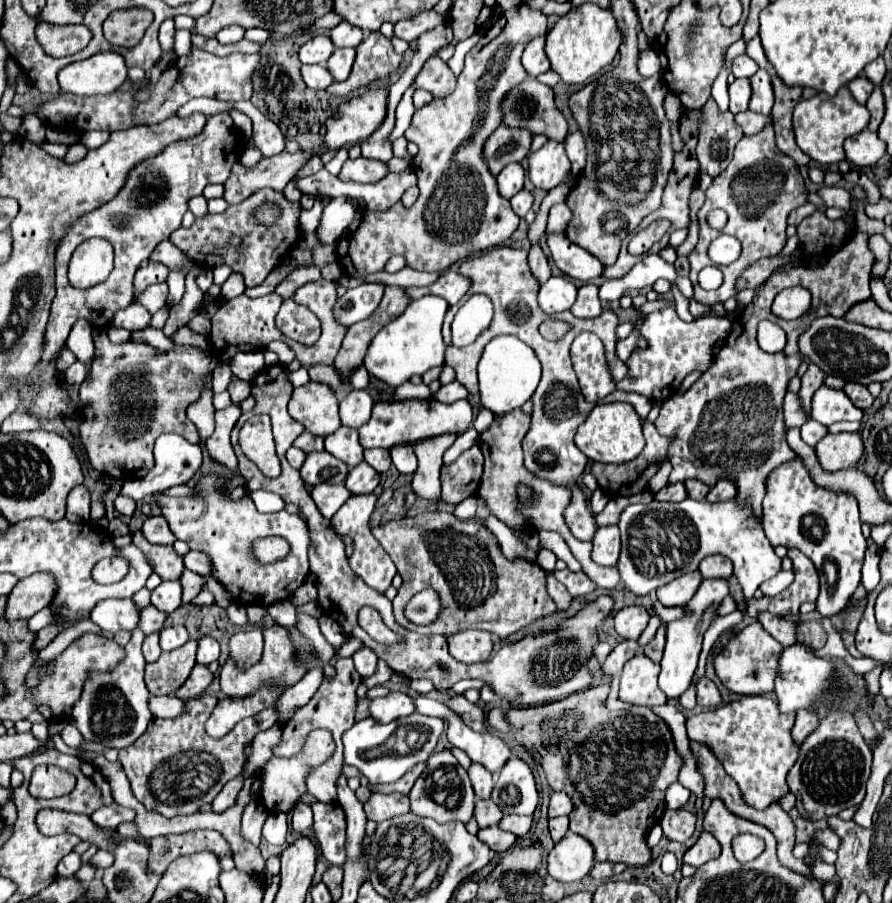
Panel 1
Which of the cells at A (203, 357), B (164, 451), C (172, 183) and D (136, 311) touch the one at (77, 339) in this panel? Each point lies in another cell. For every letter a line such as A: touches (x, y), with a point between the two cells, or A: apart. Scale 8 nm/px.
A: touches (94, 348)
B: apart
C: touches (74, 324)
D: apart

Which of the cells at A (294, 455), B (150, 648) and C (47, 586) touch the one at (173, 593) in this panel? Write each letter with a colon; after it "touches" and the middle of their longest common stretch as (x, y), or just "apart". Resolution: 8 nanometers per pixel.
A: apart
B: apart
C: apart

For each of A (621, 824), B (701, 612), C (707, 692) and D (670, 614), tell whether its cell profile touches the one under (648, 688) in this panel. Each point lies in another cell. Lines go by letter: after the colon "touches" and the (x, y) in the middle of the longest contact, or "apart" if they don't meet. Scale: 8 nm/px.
A: touches (641, 705)
B: touches (659, 685)
C: apart
D: apart

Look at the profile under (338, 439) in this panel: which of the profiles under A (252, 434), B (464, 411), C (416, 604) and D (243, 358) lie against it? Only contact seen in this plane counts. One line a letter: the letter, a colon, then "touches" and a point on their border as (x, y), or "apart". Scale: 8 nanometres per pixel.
A: apart
B: touches (359, 439)
C: apart
D: apart

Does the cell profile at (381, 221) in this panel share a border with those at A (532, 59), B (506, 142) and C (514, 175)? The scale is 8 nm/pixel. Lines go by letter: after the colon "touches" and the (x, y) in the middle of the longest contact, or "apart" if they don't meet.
A: touches (523, 51)
B: touches (482, 152)
C: touches (498, 190)

